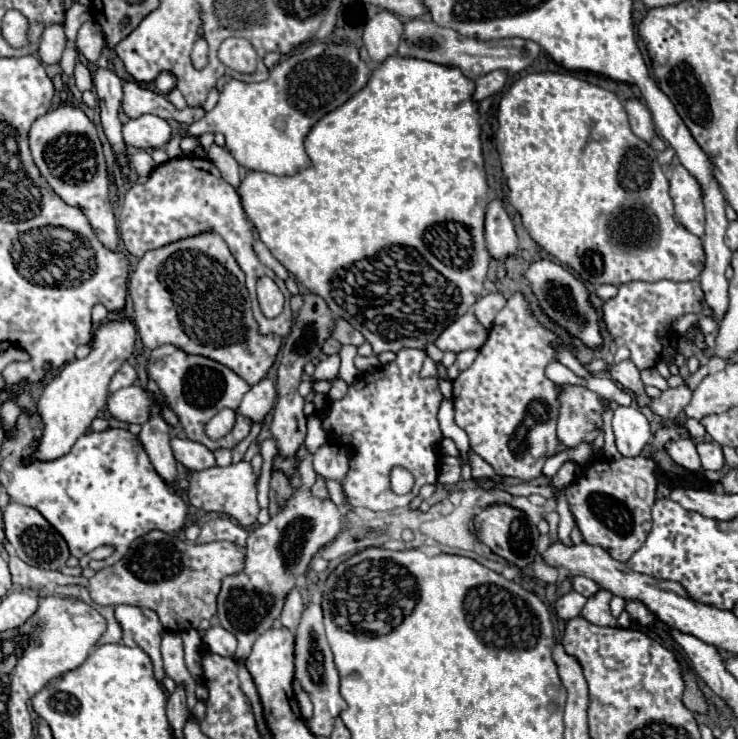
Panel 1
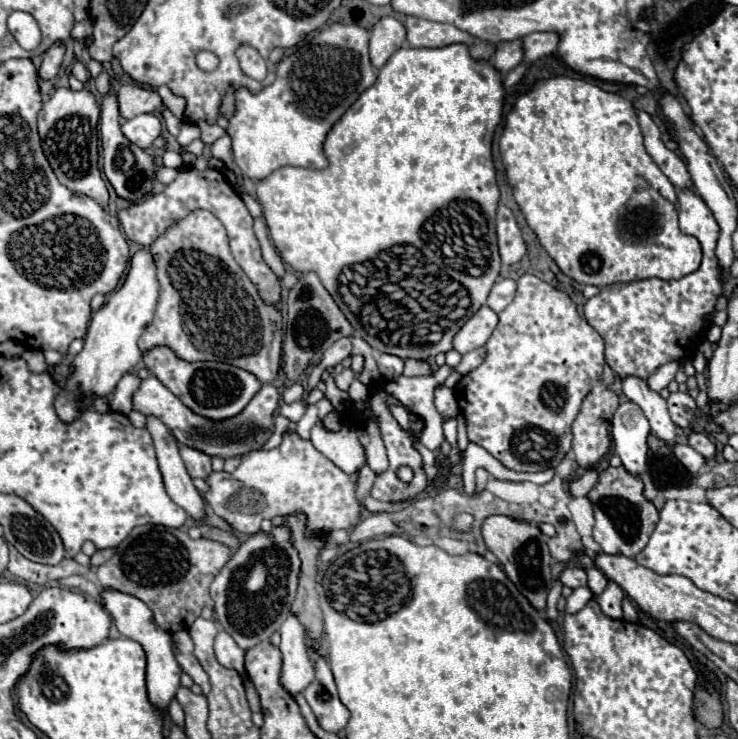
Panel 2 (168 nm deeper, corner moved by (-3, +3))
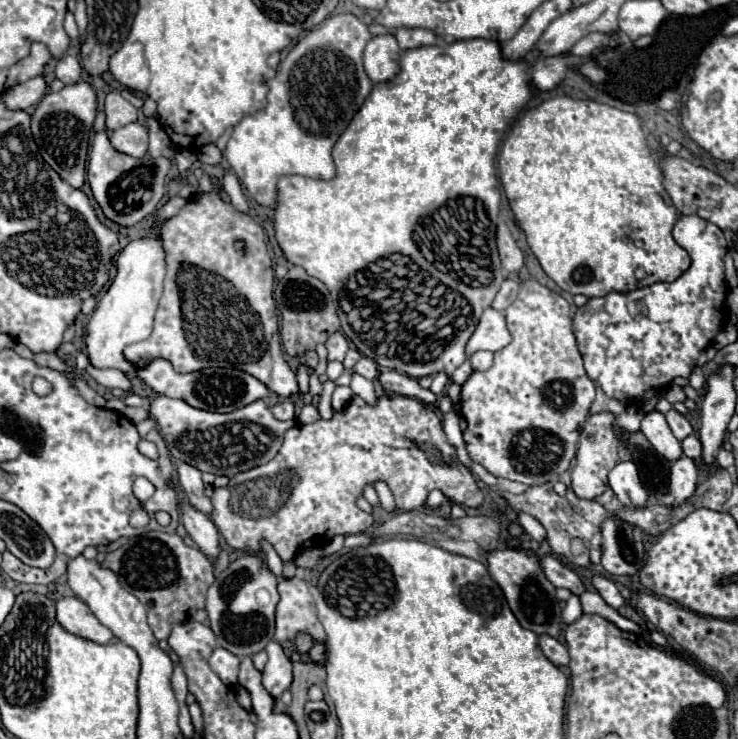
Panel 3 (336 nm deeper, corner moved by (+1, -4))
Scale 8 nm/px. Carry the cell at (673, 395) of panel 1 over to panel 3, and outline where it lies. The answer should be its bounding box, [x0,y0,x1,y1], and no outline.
[665,410,693,440]

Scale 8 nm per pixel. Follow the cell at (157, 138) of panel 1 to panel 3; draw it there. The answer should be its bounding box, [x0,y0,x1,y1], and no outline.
[109,122,147,158]

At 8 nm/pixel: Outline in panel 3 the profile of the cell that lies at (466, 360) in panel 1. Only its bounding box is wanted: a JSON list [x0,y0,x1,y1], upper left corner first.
[469,352,493,370]

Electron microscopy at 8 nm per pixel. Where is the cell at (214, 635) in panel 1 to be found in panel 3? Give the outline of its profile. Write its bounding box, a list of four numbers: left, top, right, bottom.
[209,648,239,688]

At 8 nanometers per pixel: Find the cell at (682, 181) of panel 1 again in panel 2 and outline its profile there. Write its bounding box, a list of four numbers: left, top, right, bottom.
[585,189,721,379]

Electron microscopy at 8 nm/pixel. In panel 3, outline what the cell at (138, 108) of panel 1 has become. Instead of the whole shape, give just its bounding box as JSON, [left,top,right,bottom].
[105,90,139,132]

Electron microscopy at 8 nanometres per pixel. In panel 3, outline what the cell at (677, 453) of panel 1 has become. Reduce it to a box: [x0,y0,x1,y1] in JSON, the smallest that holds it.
[669,456,697,508]

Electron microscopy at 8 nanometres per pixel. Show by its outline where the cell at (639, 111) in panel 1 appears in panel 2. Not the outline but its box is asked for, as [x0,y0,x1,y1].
[637,111,693,189]

